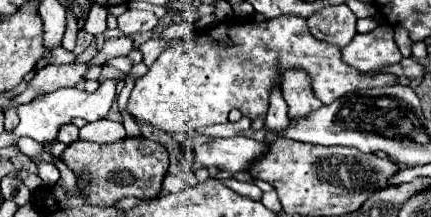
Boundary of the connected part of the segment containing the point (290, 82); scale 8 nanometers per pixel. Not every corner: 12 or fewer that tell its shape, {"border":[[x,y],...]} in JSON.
{"border":[[301,68],[283,76],[289,118],[321,108],[311,80]]}

